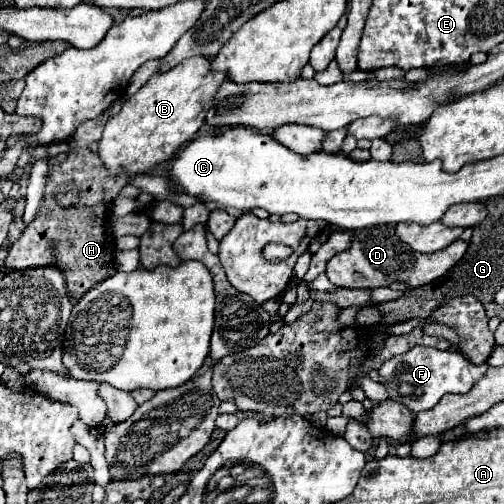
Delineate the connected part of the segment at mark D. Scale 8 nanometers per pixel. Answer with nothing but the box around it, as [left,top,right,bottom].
[325,225,467,289]

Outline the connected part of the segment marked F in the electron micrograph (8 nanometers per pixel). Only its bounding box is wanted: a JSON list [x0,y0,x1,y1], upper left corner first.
[379,347,487,413]

